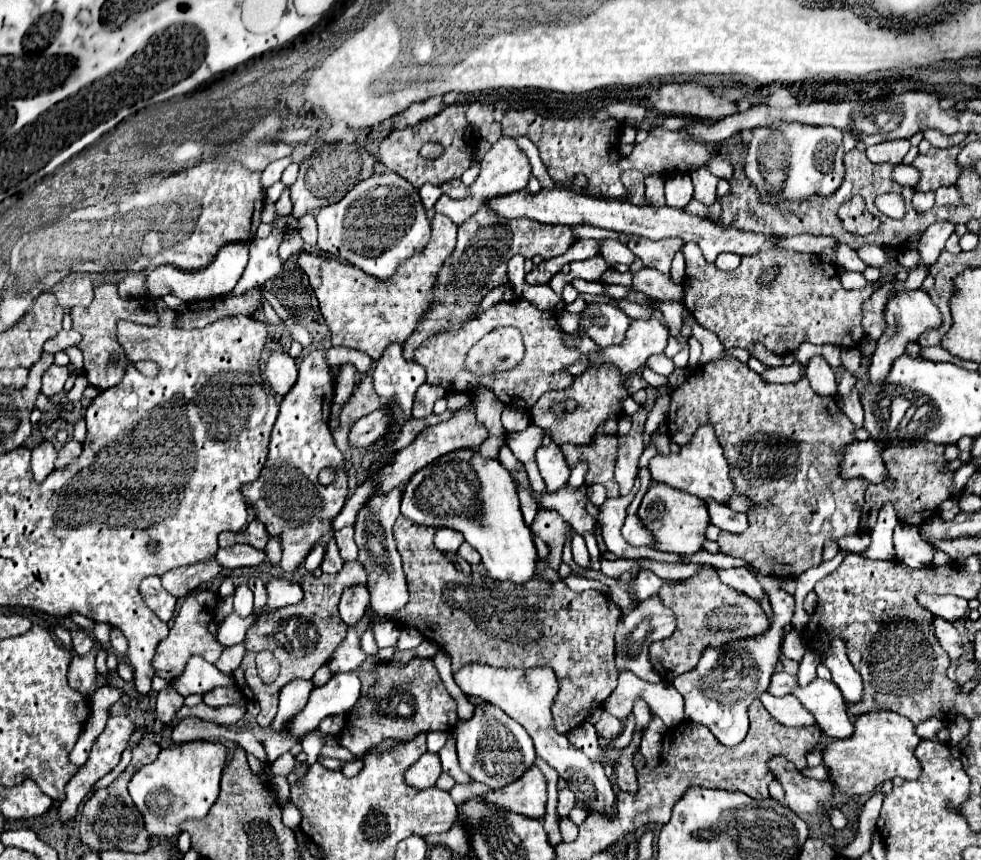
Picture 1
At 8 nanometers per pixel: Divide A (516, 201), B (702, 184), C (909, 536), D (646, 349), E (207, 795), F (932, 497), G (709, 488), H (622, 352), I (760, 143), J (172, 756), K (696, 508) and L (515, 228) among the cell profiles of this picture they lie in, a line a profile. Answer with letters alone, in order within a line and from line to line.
A
B
C
D H
E J
F
G
I
K
L

